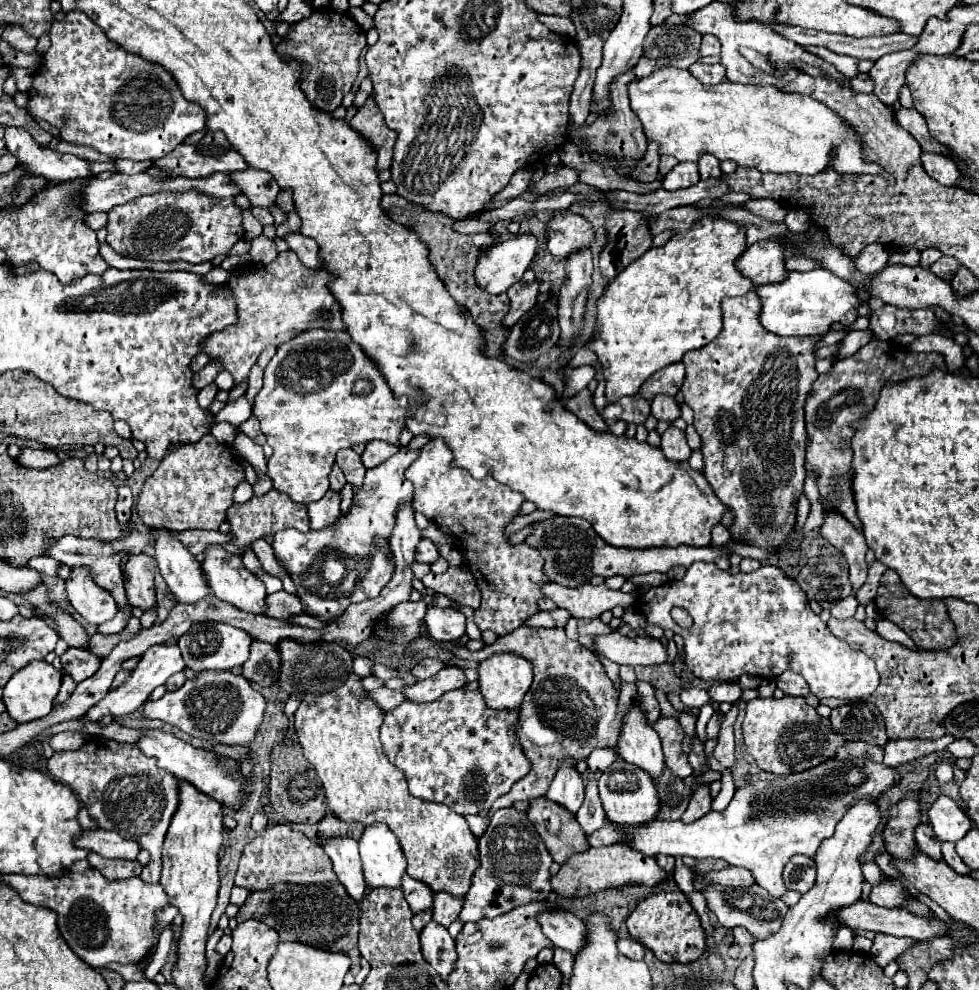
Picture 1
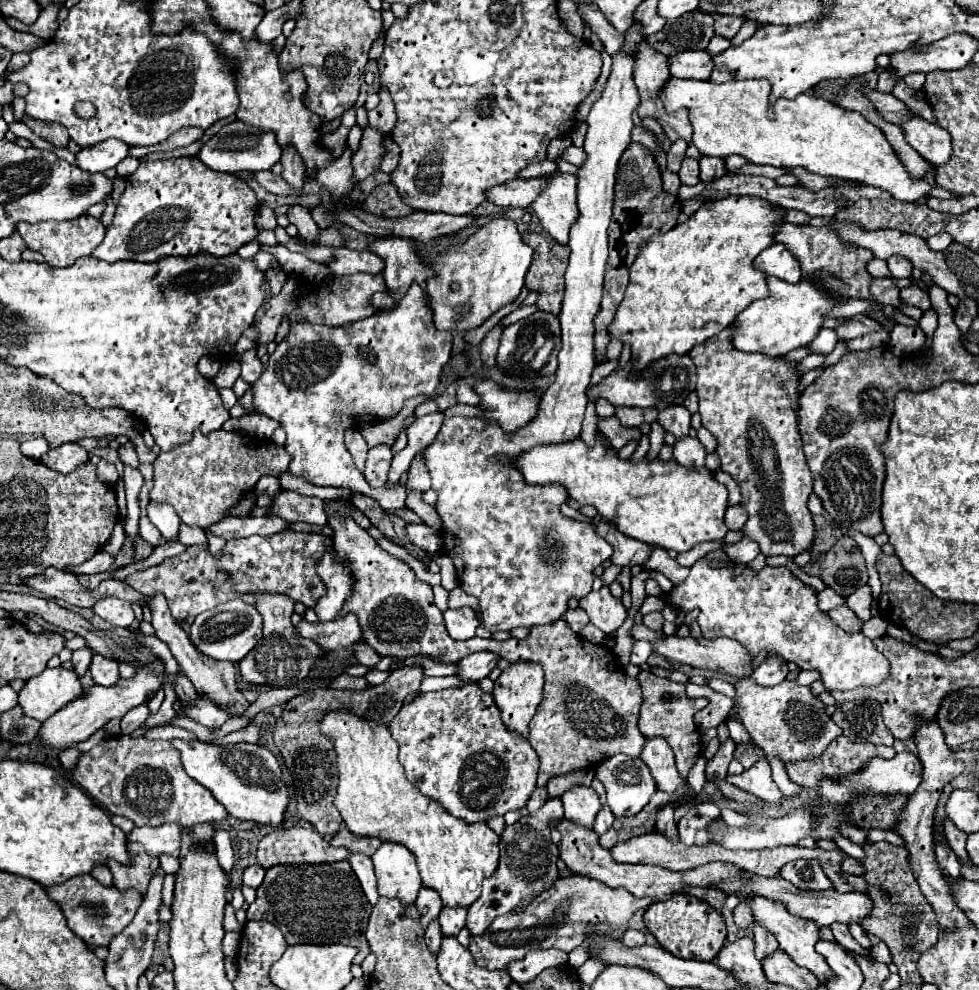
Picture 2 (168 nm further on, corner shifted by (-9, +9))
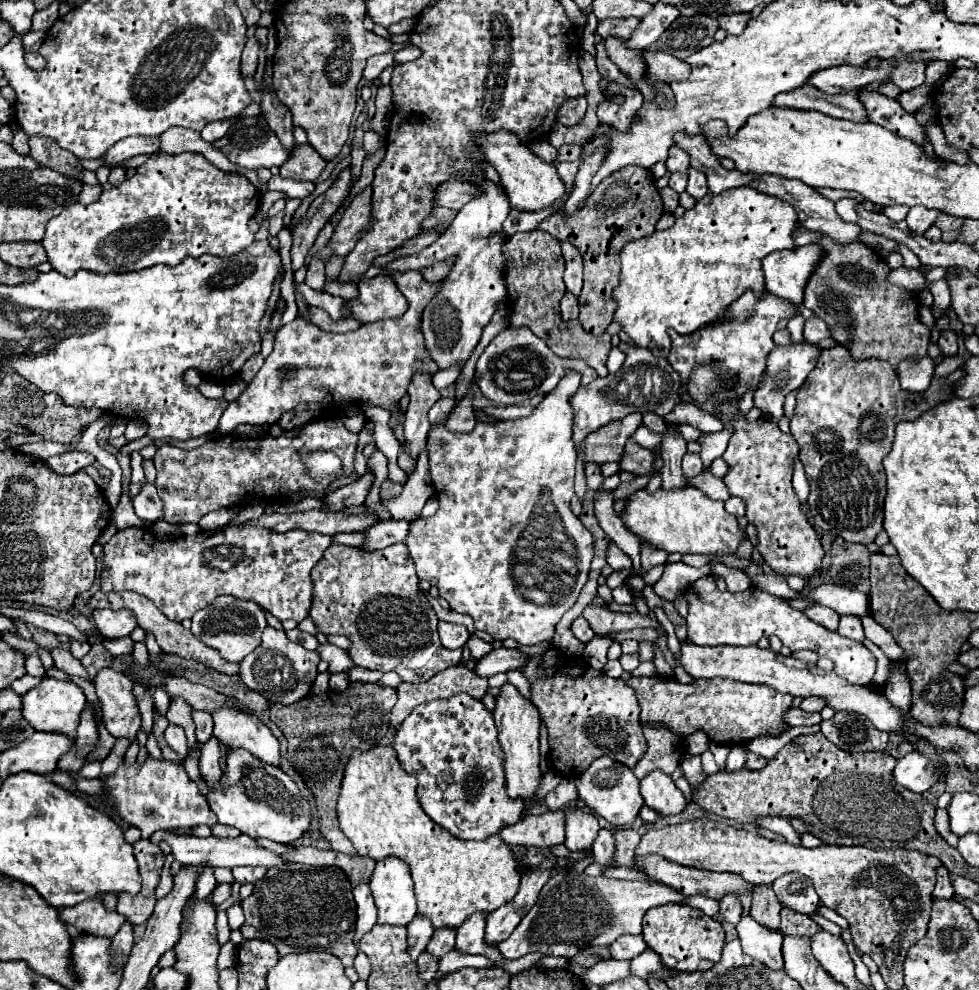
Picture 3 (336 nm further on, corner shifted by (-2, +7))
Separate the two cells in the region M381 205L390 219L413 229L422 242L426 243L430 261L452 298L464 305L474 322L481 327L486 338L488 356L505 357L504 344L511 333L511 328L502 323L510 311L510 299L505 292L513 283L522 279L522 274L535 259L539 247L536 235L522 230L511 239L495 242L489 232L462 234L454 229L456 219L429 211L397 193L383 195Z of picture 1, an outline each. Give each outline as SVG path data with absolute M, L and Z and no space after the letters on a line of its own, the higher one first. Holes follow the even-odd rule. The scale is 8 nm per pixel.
M397 193L383 195L382 208L386 211L390 219L400 225L405 225L418 233L420 239L429 249L429 258L436 269L438 276L444 281L452 298L466 307L469 315L474 322L481 327L481 331L486 338L486 353L489 357L505 357L504 344L510 336L511 328L505 327L502 323L504 317L510 311L510 299L505 293L492 295L484 291L483 287L478 285L475 278L476 264L481 255L485 255L494 244L495 239L489 232L462 234L454 229L456 219L451 219L448 215L429 211L424 206L411 203L409 199L398 195Z
M524 230L511 239L494 242L476 264L478 285L492 295L505 293L522 279L522 274L535 259L538 243L536 235Z

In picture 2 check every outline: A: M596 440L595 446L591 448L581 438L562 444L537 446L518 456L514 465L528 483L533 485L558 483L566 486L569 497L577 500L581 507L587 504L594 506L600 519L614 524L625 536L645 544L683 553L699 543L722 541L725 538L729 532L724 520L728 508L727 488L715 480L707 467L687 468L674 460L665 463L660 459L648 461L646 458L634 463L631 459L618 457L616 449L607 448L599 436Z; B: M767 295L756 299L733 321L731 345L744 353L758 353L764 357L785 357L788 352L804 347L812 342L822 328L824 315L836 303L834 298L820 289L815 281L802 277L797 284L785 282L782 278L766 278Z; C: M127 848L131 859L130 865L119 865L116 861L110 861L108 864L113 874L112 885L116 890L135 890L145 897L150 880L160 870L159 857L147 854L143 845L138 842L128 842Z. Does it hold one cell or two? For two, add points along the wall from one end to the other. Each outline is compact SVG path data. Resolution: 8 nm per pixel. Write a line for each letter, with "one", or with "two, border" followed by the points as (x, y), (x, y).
A: one
B: one
C: one

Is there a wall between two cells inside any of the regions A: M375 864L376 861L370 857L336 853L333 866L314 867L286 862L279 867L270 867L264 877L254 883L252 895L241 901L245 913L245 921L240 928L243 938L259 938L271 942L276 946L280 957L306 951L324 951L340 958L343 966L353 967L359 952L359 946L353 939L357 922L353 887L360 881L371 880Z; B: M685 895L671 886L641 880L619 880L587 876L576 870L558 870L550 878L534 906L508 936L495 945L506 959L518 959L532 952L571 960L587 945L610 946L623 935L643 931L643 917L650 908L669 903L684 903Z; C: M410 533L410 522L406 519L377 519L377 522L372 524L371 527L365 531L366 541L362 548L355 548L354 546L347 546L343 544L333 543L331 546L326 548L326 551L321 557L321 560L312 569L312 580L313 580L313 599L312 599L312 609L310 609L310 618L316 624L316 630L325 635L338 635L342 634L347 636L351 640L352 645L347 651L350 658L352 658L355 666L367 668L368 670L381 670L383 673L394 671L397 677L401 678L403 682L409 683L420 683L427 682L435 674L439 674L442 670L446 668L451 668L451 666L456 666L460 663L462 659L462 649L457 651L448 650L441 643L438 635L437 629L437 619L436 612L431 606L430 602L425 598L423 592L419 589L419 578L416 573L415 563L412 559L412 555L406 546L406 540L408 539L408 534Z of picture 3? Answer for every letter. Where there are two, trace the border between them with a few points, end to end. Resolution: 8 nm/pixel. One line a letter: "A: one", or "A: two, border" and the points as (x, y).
A: two, border (335, 865), (344, 872), (354, 885)
B: one
C: two, border (404, 543), (392, 543), (378, 551), (367, 551), (361, 548)

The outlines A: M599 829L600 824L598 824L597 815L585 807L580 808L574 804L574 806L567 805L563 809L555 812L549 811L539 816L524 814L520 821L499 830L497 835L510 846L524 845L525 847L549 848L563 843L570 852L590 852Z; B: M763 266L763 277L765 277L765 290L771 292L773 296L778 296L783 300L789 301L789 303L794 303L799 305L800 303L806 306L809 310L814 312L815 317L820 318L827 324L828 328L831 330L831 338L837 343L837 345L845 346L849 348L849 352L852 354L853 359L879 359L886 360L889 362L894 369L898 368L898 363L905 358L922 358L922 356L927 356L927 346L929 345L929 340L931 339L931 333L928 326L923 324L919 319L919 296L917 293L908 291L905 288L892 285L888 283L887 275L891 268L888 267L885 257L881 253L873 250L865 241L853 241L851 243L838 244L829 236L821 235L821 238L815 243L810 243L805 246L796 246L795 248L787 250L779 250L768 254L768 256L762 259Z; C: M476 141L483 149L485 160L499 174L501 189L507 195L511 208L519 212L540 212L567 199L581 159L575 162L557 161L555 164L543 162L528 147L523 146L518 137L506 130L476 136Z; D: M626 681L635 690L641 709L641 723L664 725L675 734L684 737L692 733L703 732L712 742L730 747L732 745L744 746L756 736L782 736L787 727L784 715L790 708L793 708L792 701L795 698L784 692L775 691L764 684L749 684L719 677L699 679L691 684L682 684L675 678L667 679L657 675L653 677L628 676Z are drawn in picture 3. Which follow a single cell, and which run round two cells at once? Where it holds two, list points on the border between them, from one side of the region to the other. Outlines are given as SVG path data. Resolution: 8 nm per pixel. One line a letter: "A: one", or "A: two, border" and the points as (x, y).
A: two, border (563, 809), (563, 826), (564, 842)
B: two, border (816, 242), (822, 252), (819, 262), (806, 280), (801, 303)
C: two, border (555, 164), (556, 174), (563, 181), (568, 193)
D: one

